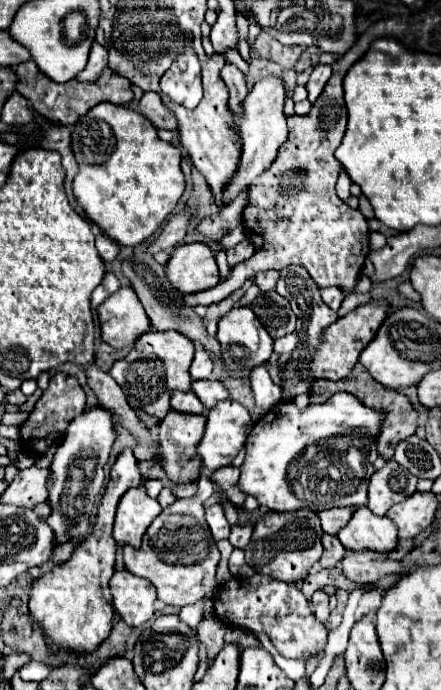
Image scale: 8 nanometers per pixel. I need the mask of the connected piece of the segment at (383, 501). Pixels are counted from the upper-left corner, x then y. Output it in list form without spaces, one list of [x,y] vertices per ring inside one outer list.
[[[394,459],[386,461],[386,465],[374,473],[370,479],[368,489],[368,509],[374,515],[386,515],[386,511],[410,497],[416,491],[418,479],[406,471],[402,465],[398,465]]]

